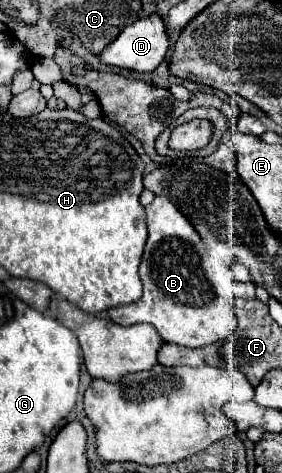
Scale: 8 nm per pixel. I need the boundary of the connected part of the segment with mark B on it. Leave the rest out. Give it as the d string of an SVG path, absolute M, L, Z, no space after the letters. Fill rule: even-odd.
M157 195L145 211L149 239L139 267L139 275L143 279L143 295L135 303L119 305L113 311L109 309L109 317L119 325L149 323L157 329L163 341L193 349L227 339L237 327L233 299L219 295L205 277L201 267L201 251L205 245L199 233L165 195Z

